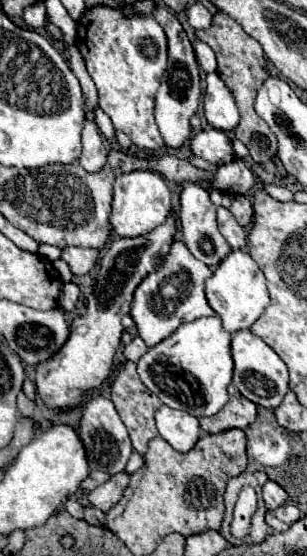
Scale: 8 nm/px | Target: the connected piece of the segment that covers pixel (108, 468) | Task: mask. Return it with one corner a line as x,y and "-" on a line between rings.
97,395
85,405
83,417
79,421
79,435
81,435
81,441
87,449
87,459
89,459
91,469
105,471
105,473
111,473
111,475
123,471
133,447
131,447
127,427
119,419
119,413
115,411
115,405
111,403
111,399
105,399
105,397

